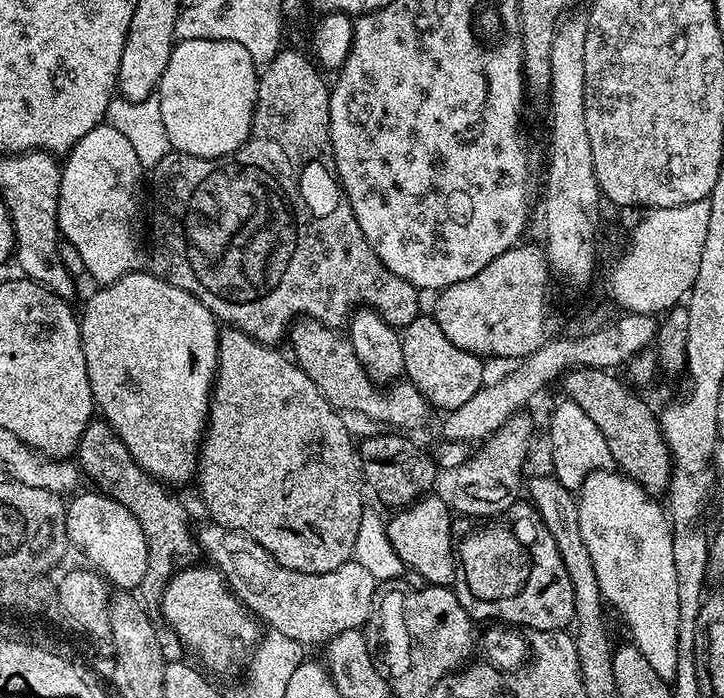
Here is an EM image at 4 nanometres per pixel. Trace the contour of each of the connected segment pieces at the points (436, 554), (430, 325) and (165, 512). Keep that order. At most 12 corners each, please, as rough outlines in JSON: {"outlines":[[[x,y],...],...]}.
{"outlines":[[[426,494],[387,521],[408,568],[433,587],[458,575],[451,507]],[[435,315],[402,329],[404,376],[435,409],[469,401],[485,361]],[[103,418],[74,456],[138,518],[148,547],[139,591],[163,597],[193,567],[189,509],[134,462]]]}

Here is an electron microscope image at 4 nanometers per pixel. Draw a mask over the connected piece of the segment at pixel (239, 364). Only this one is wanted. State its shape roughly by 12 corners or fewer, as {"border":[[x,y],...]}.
{"border":[[220,334],[202,507],[279,564],[352,560],[356,444],[295,359]]}

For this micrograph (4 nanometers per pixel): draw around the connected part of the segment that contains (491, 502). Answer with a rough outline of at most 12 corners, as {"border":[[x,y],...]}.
{"border":[[515,414],[456,472],[464,516],[508,514],[534,427]]}

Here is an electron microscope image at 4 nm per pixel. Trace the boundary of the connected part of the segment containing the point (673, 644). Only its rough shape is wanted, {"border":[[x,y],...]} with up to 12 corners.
{"border":[[616,470],[578,489],[600,592],[658,678],[678,670],[665,505]]}

